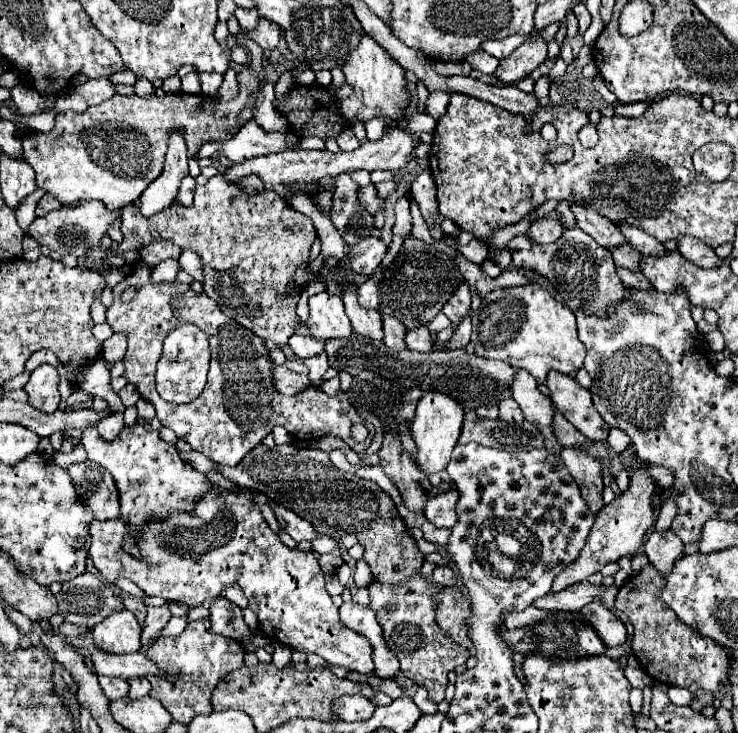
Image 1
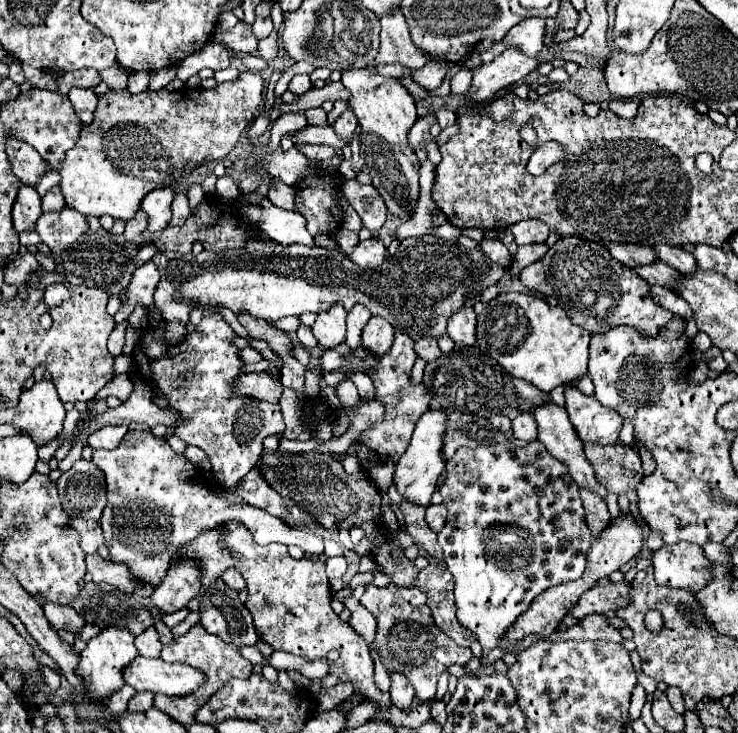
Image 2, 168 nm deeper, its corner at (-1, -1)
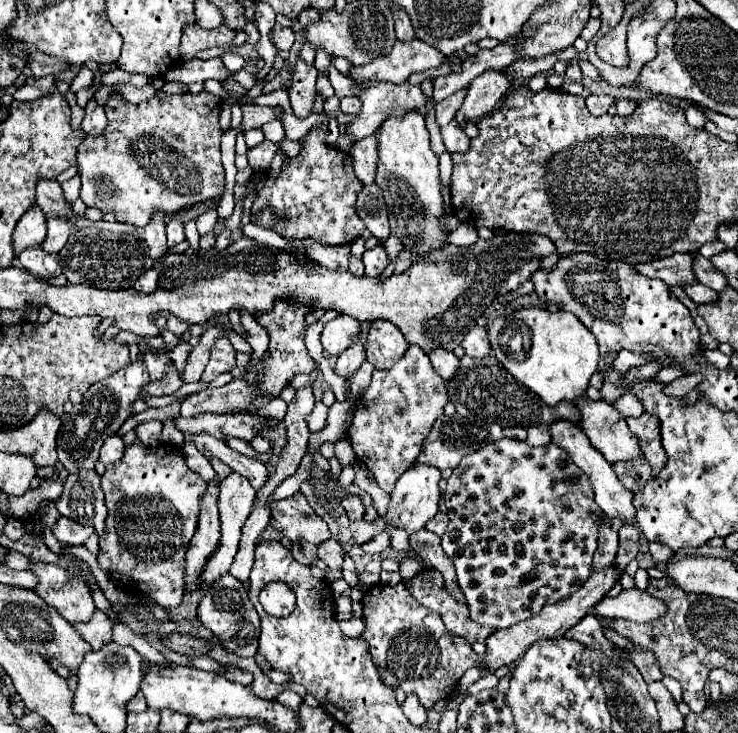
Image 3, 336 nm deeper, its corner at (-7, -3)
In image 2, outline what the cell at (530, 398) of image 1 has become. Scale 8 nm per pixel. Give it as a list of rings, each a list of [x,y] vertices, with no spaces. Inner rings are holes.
[[[549,403],[549,405],[543,405],[543,407],[539,407],[539,409],[535,411],[535,421],[537,421],[537,425],[539,425],[539,437],[537,437],[537,439],[547,447],[547,451],[549,451],[553,457],[557,457],[561,463],[565,463],[565,465],[569,467],[569,473],[571,473],[573,481],[575,481],[577,485],[581,485],[581,487],[587,487],[587,489],[595,491],[599,497],[605,499],[605,497],[607,497],[607,489],[599,485],[599,481],[597,481],[597,477],[595,477],[595,469],[593,469],[591,463],[585,459],[585,455],[583,455],[583,441],[579,439],[577,431],[571,427],[571,421],[569,421],[569,417],[567,417],[567,411],[565,411],[563,407],[557,407],[557,405]]]

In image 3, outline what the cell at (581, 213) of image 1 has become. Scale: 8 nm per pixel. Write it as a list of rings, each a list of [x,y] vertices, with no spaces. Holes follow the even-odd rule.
[[[675,253],[671,257],[655,259],[649,263],[639,263],[633,267],[637,273],[661,279],[669,287],[673,287],[673,285],[685,285],[685,281],[695,281],[693,271],[691,271],[691,263],[693,261],[689,261],[689,253]]]

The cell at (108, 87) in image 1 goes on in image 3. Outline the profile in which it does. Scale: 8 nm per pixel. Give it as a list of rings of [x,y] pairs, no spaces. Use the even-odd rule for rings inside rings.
[[[91,99],[85,107],[85,117],[83,117],[81,129],[85,133],[91,133],[91,135],[101,135],[105,131],[105,127],[107,127],[105,109],[95,99]]]

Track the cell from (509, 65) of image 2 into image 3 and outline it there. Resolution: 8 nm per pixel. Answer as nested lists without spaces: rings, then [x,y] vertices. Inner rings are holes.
[[[485,71],[483,75],[475,77],[467,89],[461,109],[455,115],[459,125],[463,127],[467,119],[477,121],[487,115],[511,85],[513,77],[507,71]]]

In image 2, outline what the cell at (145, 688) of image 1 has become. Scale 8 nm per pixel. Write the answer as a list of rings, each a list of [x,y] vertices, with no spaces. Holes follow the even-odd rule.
[[[143,691],[143,693],[137,693],[131,701],[129,701],[129,711],[133,713],[143,713],[143,711],[149,711],[153,707],[153,693],[149,691]]]

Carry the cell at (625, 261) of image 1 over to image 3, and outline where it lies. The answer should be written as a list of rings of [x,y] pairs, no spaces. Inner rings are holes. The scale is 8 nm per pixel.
[[[695,281],[695,283],[689,283],[689,285],[683,285],[683,291],[699,305],[699,303],[709,303],[713,299],[717,299],[717,293],[709,287],[705,287],[703,283]]]

